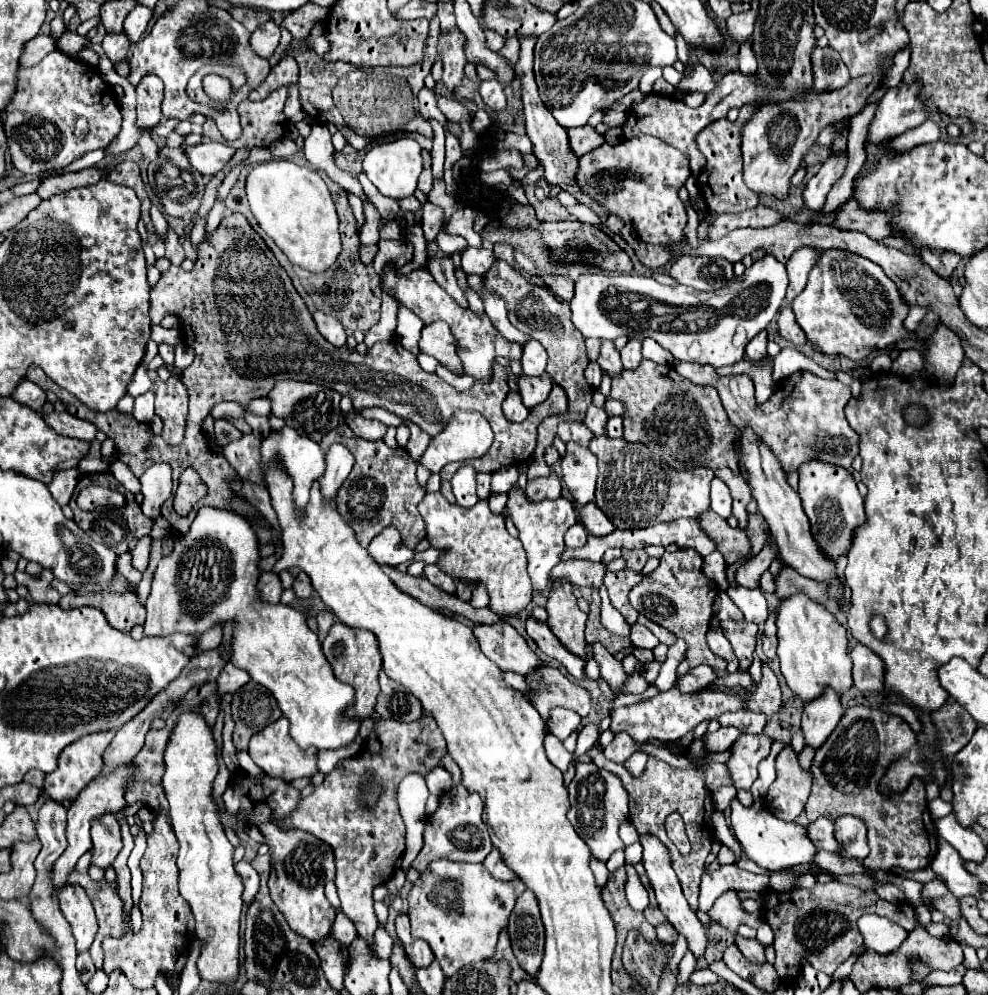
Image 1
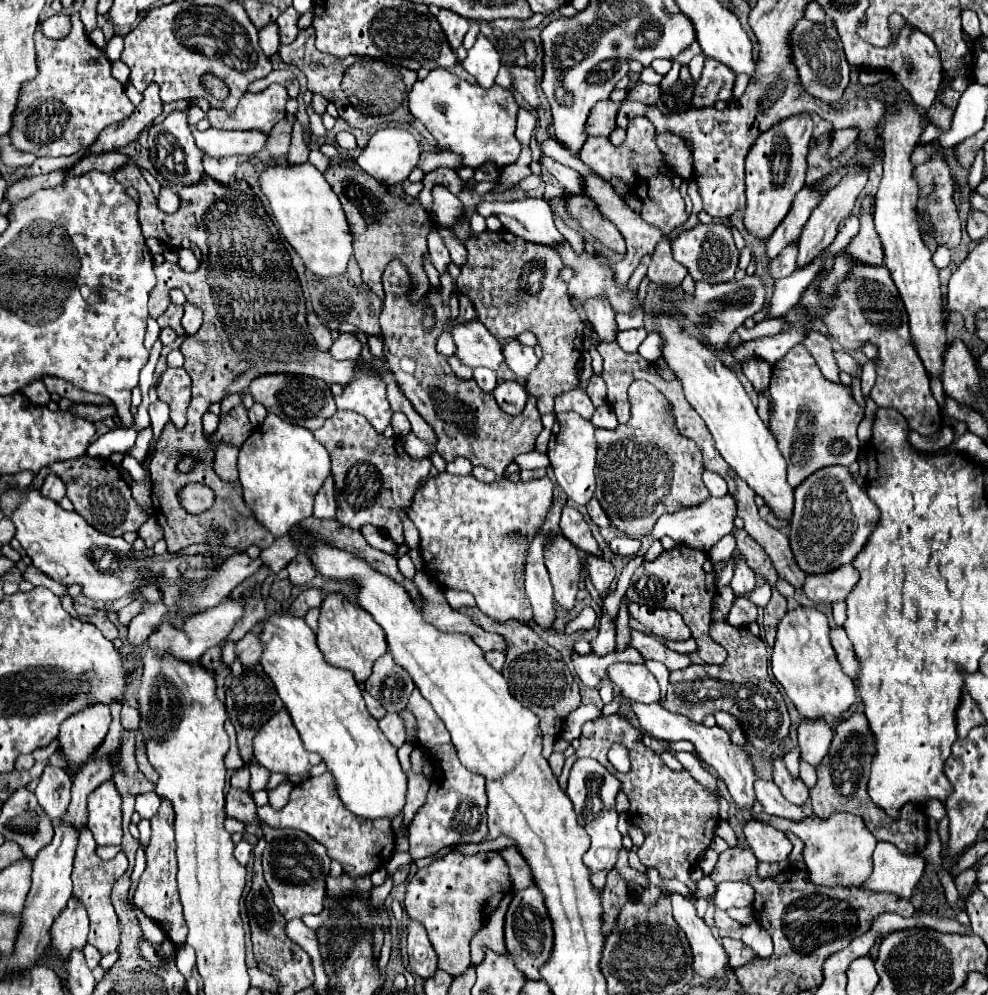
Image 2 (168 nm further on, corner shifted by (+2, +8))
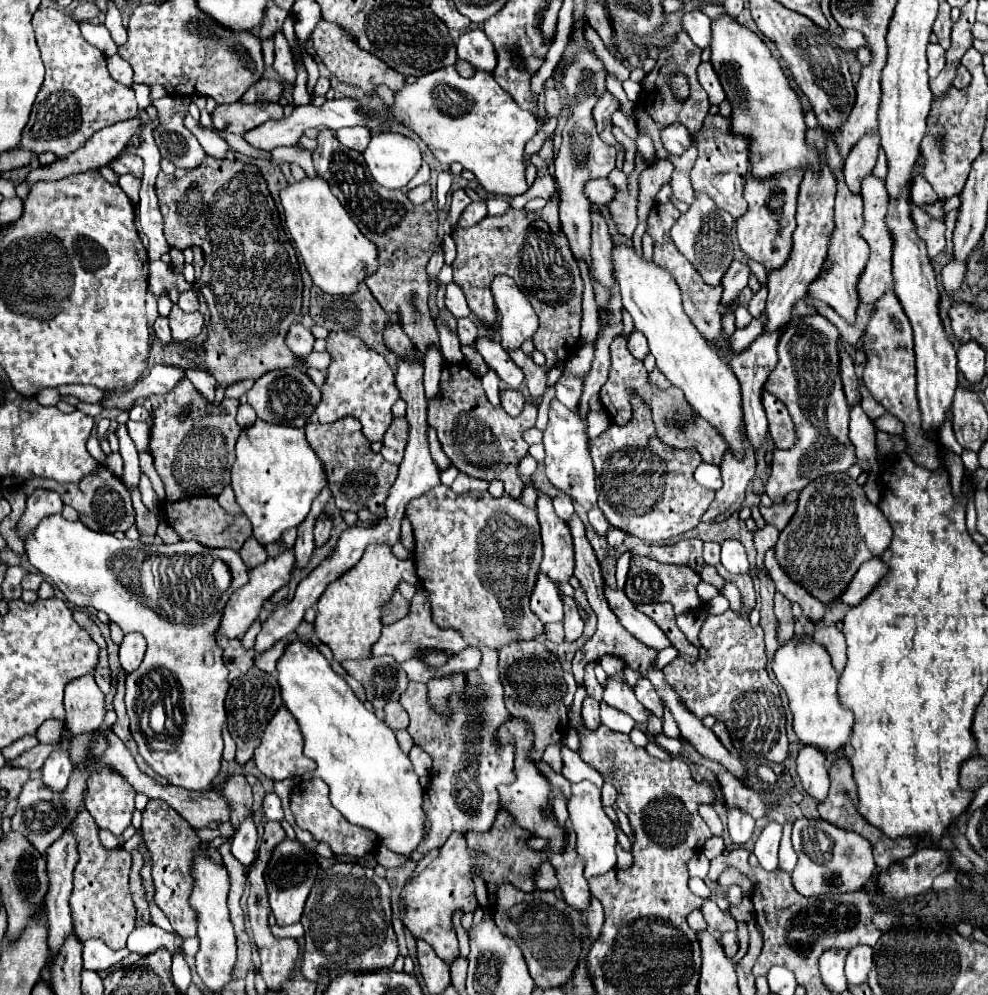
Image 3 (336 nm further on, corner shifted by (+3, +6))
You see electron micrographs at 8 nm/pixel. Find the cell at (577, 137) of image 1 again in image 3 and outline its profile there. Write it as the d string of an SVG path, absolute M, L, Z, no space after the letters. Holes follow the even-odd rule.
M605 93L603 97L599 97L597 105L593 107L593 119L597 123L597 131L599 131L599 137L603 143L607 145L617 145L611 129L613 129L613 121L611 121L611 115L617 111L619 103L609 95Z

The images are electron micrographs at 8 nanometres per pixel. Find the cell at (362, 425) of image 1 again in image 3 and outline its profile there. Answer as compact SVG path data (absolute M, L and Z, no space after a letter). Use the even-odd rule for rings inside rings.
M333 331L327 337L327 351L333 361L327 369L327 383L323 385L321 403L315 409L319 423L333 423L341 417L353 415L361 421L363 433L369 441L381 441L383 431L391 425L391 407L399 399L399 389L395 387L395 377L383 355L367 347L359 337L345 331Z

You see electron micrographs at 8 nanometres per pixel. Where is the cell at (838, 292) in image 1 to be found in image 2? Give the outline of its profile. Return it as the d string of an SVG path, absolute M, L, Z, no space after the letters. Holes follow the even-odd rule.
M836 255L826 257L824 273L812 283L812 287L806 289L802 295L804 303L822 315L822 323L828 327L828 333L834 341L838 341L844 349L860 349L866 343L874 343L878 347L878 355L874 359L876 363L876 383L872 387L872 401L878 407L890 407L900 411L910 429L918 431L922 437L932 437L942 427L942 415L936 399L930 391L930 379L928 373L912 345L910 329L908 329L908 313L900 301L898 289L888 273L888 269L872 267L872 265L852 265L850 277L840 285L838 297L830 301L828 307L824 307L824 299L818 297L818 283L826 275L826 271L832 267Z

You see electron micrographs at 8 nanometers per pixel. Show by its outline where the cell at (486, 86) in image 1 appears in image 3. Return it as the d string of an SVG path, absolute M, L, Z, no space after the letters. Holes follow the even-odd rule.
M481 29L465 31L459 37L457 55L459 59L471 63L475 71L487 71L487 73L495 71L495 63L497 63L495 47L491 47L491 39L487 39L487 35Z

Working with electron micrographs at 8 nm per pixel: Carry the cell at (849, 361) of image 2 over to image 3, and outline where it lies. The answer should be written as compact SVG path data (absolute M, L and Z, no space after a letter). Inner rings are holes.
M860 379L860 393L861 397L861 407L863 408L863 411L865 411L865 415L869 417L869 419L879 419L883 413L885 413L885 409L883 409L883 405L879 405L873 397L871 397L871 393L867 390L865 387L863 380Z

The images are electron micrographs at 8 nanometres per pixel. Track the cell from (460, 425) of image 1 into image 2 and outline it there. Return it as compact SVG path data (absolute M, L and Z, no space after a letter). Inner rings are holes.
M408 433L404 439L402 439L402 445L404 445L404 451L416 459L424 459L428 457L428 453L434 449L434 447L428 447L424 445L424 441L420 441L414 433Z

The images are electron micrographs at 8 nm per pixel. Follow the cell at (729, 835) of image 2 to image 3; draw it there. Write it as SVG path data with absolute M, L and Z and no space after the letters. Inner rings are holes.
M701 804L698 811L705 823L709 825L711 833L717 835L717 837L723 837L723 825L721 825L721 819L714 809L711 809L709 805Z

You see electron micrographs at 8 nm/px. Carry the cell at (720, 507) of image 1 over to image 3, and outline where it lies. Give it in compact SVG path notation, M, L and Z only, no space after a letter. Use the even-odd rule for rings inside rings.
M701 463L695 469L695 481L707 489L721 489L721 473L717 465L709 465L709 463Z

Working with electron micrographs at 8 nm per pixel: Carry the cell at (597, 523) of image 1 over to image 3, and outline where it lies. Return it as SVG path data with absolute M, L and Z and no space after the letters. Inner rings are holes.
M595 505L591 511L589 511L589 523L591 527L599 533L599 535L605 535L609 531L609 523L605 519L605 515L601 513L601 509Z

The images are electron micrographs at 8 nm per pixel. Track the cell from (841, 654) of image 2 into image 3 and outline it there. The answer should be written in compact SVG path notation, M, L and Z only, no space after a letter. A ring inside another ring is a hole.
M829 625L829 627L819 627L815 629L815 641L821 643L827 653L831 655L833 659L833 667L837 673L843 671L845 667L845 659L847 659L847 645L845 645L845 635L835 627L835 625Z

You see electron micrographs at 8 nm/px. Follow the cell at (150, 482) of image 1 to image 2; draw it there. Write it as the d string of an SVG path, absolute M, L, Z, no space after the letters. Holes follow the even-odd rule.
M124 455L122 467L134 477L134 481L142 481L144 479L144 467L140 461L136 461L132 455Z

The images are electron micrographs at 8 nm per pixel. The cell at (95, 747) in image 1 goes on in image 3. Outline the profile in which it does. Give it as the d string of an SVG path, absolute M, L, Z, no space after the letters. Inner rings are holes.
M93 675L79 677L65 687L65 729L77 737L103 727L105 695Z

